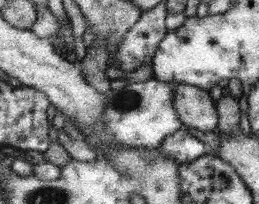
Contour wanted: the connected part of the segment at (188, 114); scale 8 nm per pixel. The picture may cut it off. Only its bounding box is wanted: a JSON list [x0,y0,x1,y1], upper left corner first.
[172,81,220,130]

